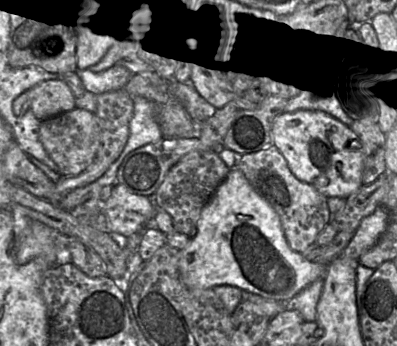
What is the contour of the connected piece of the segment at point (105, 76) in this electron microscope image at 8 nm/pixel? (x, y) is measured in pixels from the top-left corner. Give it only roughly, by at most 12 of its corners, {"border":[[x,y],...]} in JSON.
{"border":[[114,64],[101,72],[79,68],[86,91],[95,95],[123,89],[132,75]]}

